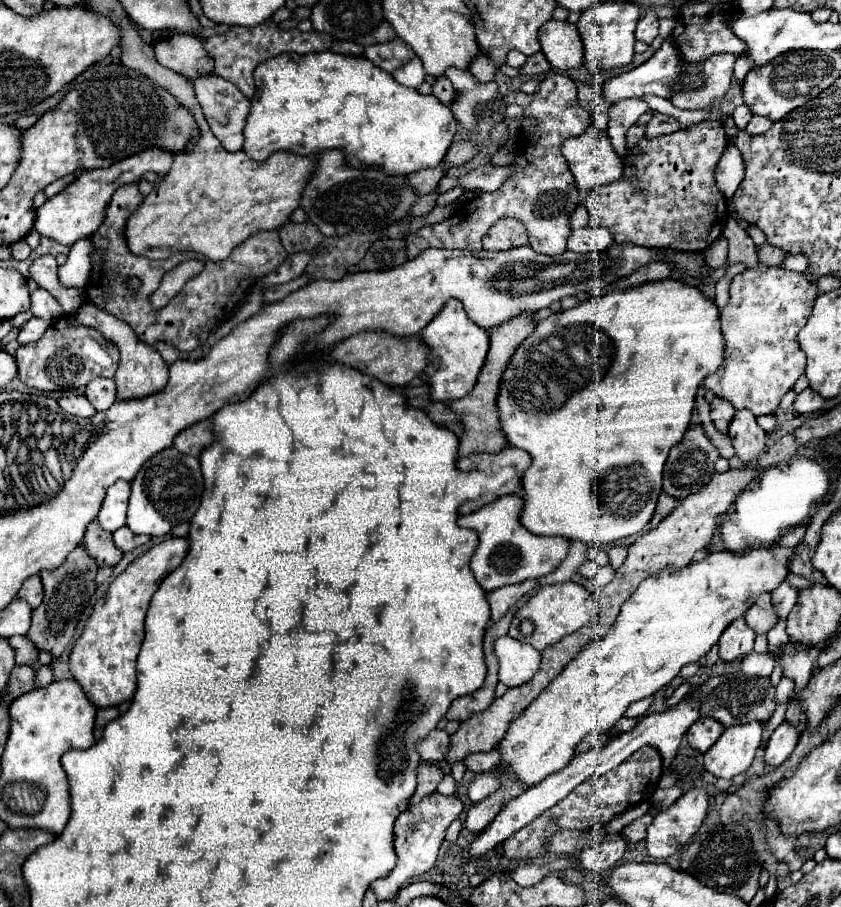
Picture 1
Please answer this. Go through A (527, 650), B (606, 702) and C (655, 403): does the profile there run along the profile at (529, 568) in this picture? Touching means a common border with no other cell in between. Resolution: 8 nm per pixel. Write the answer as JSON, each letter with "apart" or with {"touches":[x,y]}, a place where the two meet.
{"A":"apart","B":"apart","C":{"touches":[531,531]}}

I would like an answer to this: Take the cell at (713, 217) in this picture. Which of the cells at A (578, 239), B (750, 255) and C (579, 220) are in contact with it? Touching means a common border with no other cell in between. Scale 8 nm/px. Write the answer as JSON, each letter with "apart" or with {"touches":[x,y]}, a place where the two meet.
{"A":{"touches":[606,229]},"B":{"touches":[724,225]},"C":{"touches":[588,212]}}

